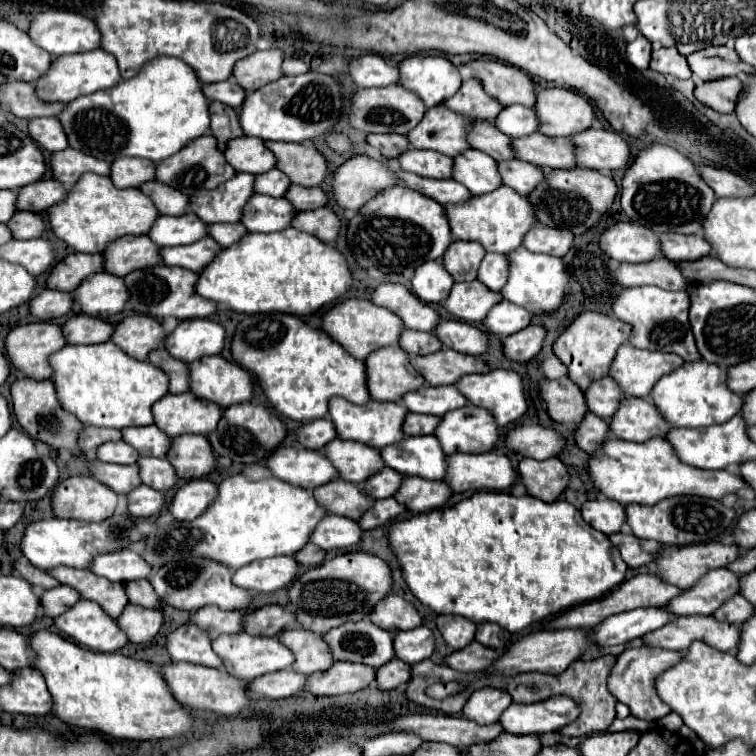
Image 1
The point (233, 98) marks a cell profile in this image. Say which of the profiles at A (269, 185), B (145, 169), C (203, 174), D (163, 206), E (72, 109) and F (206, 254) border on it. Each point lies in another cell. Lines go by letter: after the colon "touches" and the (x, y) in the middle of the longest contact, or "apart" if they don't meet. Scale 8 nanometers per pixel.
A: apart
B: apart
C: apart
D: apart
E: touches (204, 94)
F: apart

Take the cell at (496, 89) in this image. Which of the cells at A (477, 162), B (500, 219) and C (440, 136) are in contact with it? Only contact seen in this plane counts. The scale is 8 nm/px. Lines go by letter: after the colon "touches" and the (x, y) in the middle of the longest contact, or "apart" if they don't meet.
A: apart
B: apart
C: apart

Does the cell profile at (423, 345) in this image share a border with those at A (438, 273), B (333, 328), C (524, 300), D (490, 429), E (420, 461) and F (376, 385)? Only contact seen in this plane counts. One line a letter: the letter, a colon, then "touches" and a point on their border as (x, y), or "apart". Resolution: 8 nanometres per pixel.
A: apart
B: touches (399, 335)
C: apart
D: apart
E: apart
F: touches (404, 350)

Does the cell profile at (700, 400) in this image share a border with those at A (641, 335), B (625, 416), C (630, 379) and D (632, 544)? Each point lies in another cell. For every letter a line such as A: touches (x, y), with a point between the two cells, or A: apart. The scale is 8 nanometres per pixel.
A: touches (692, 361)
B: touches (659, 413)
C: touches (662, 376)
D: apart

